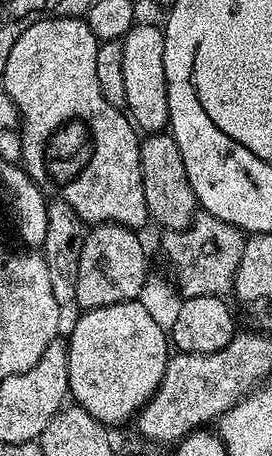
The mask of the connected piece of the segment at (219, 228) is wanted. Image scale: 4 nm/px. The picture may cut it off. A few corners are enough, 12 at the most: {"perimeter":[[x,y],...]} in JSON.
{"perimeter":[[199,211],[162,252],[183,297],[233,293],[247,237]]}

